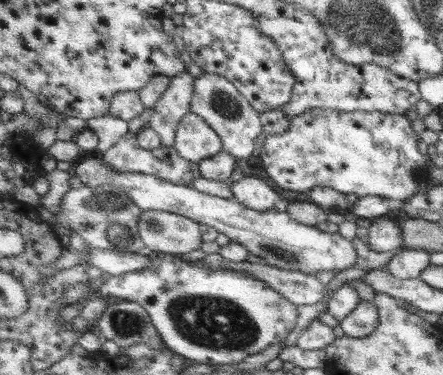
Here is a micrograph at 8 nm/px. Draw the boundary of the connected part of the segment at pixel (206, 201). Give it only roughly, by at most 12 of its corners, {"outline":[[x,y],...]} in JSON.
{"outline":[[99,156],[74,175],[123,188],[143,212],[214,228],[281,270],[315,276],[358,262],[338,232],[256,211]]}

